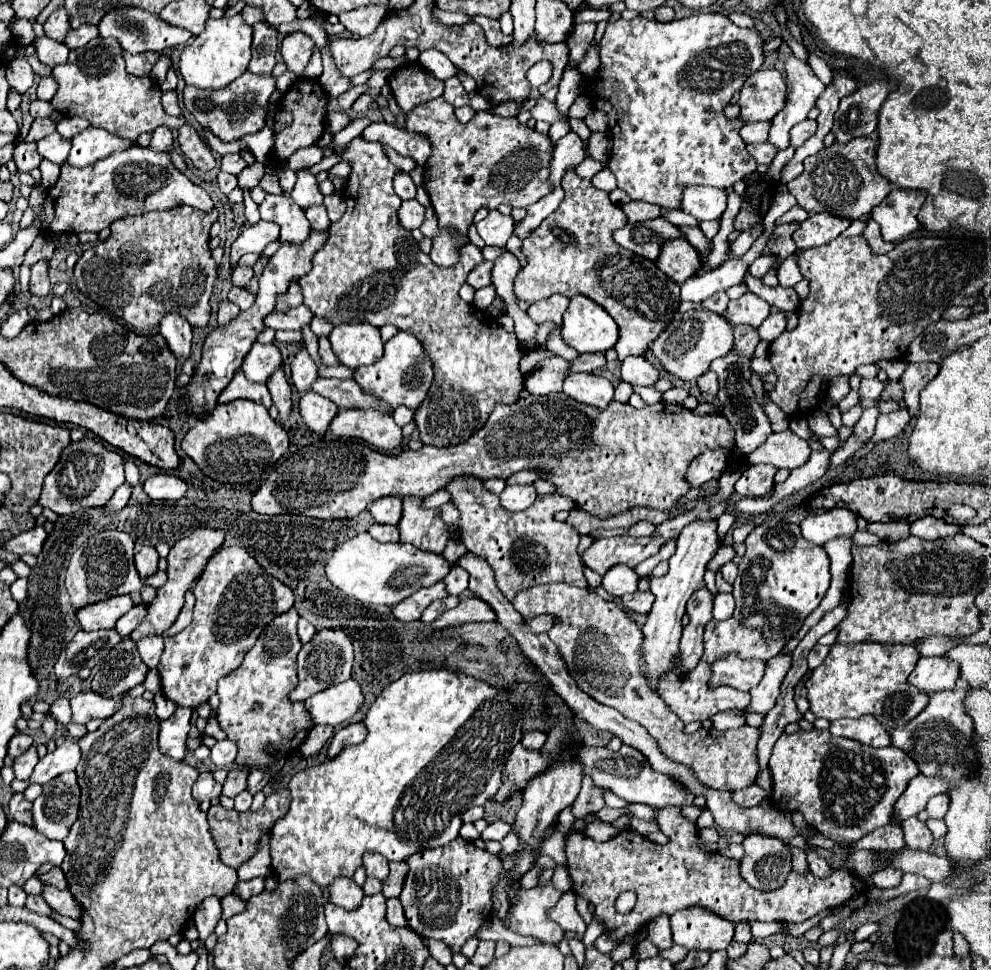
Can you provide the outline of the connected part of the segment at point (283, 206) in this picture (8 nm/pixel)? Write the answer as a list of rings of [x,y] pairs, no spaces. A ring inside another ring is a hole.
[[[267,194],[263,204],[259,204],[261,218],[279,224],[281,244],[303,244],[307,234],[311,234],[311,224],[307,224],[305,212],[291,200],[291,196]]]

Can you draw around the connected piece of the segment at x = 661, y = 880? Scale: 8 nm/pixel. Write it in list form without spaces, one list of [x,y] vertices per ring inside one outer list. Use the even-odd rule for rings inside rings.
[[[657,808],[655,810],[655,822],[659,824],[659,830],[669,838],[667,844],[655,844],[649,838],[637,834],[635,830],[627,828],[621,830],[617,836],[613,836],[607,842],[595,842],[589,836],[585,836],[585,832],[573,830],[565,836],[565,856],[567,856],[567,870],[573,882],[573,892],[581,898],[585,898],[589,904],[595,906],[595,918],[603,924],[603,934],[607,934],[611,940],[615,942],[625,942],[625,940],[635,940],[641,930],[653,922],[657,916],[665,914],[665,916],[673,916],[677,910],[685,910],[685,908],[703,908],[709,910],[729,922],[745,922],[745,920],[761,920],[761,922],[805,922],[809,918],[813,918],[815,914],[823,912],[823,910],[831,910],[837,906],[843,906],[849,898],[853,898],[855,894],[859,894],[863,890],[861,880],[843,864],[843,858],[847,856],[845,850],[833,850],[835,854],[831,856],[831,868],[833,874],[829,878],[817,878],[813,874],[809,876],[801,876],[797,872],[791,872],[791,876],[787,878],[787,882],[779,888],[779,890],[767,890],[767,892],[759,892],[755,888],[751,888],[743,876],[739,876],[739,860],[727,858],[719,852],[707,852],[703,848],[699,848],[697,842],[697,828],[695,822],[691,822],[689,818],[685,818],[681,814],[681,808]],[[625,890],[633,890],[637,894],[637,904],[629,914],[619,914],[615,910],[615,900],[621,892]]]

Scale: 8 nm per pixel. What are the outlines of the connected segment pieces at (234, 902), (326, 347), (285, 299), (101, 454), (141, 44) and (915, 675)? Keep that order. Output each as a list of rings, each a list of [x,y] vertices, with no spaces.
[[[229,894],[229,896],[221,898],[221,906],[223,906],[223,920],[229,920],[231,916],[243,912],[245,902],[241,898],[237,898],[235,894]]]
[[[320,336],[318,338],[318,345],[319,358],[321,358],[321,362],[323,362],[325,366],[335,366],[335,364],[339,364],[337,356],[335,356],[333,350],[331,350],[331,344],[329,344],[328,337]]]
[[[293,282],[287,290],[287,294],[283,296],[277,296],[277,310],[291,310],[295,306],[303,304],[303,294],[301,294],[301,288],[297,282]]]
[[[83,438],[81,442],[71,442],[53,472],[45,478],[39,504],[51,508],[57,514],[75,514],[87,506],[103,506],[109,502],[113,492],[125,482],[123,476],[123,456],[117,450],[107,448],[95,438]]]
[[[119,8],[119,10],[105,14],[99,22],[99,32],[103,38],[107,38],[107,36],[117,38],[121,42],[123,50],[127,50],[131,54],[139,54],[139,52],[147,52],[147,50],[161,52],[165,46],[185,44],[193,36],[191,32],[187,32],[183,28],[161,22],[155,14],[145,14],[145,10],[141,10],[141,8]]]
[[[931,656],[931,658],[921,658],[911,672],[909,680],[915,684],[915,688],[933,694],[941,690],[953,690],[959,678],[959,666],[955,662],[949,662],[943,656]]]

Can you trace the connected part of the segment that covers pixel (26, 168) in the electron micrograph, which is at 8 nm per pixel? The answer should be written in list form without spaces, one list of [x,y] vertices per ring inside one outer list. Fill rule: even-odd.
[[[17,142],[13,148],[13,160],[19,168],[19,172],[31,172],[39,168],[39,162],[43,160],[37,152],[35,142]]]

